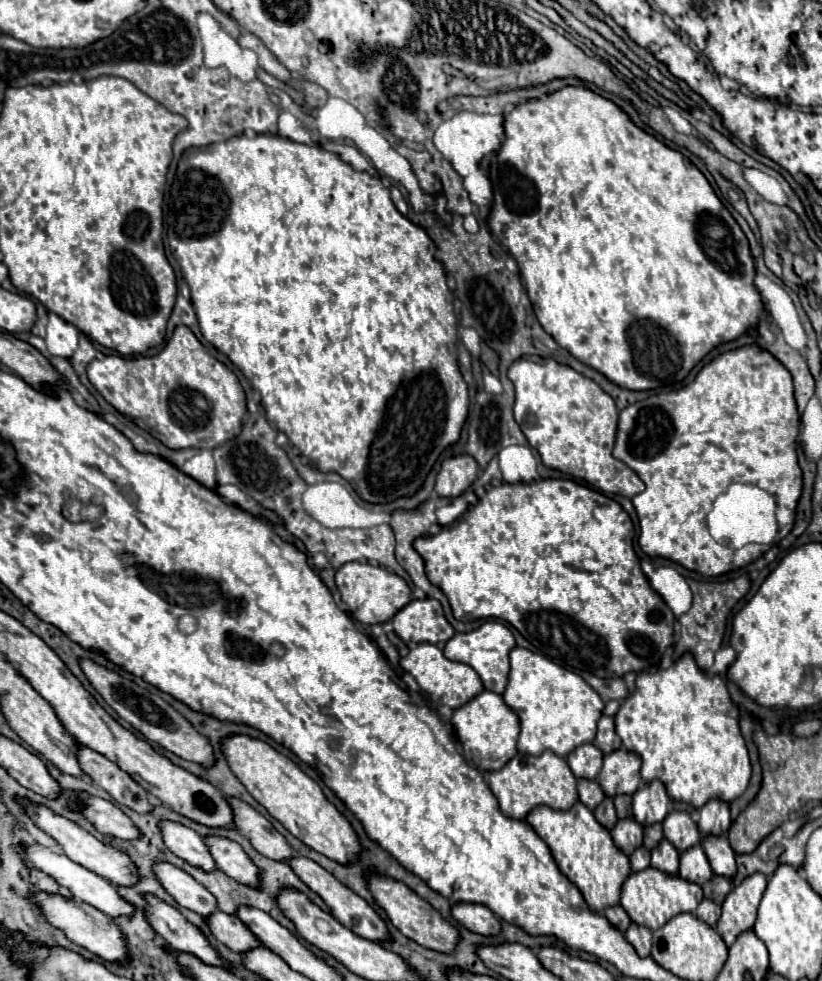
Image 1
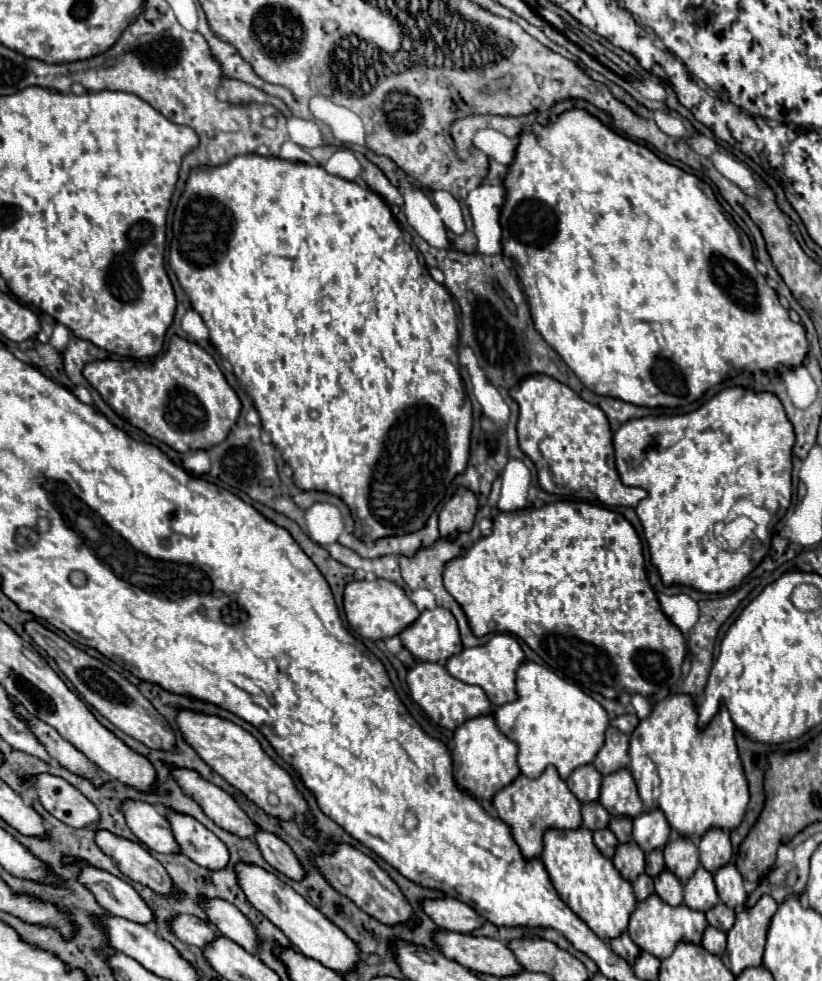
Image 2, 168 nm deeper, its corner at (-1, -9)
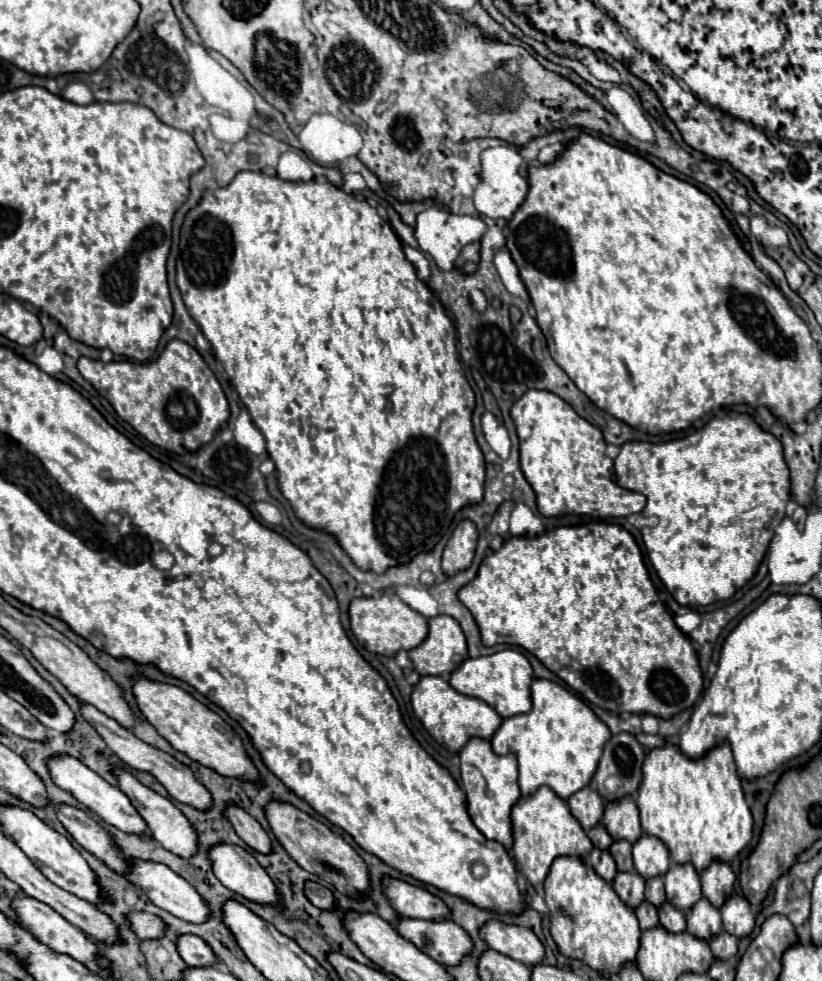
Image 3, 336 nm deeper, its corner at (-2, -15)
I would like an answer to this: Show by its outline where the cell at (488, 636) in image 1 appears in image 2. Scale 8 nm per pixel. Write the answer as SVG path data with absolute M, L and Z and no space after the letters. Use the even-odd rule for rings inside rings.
M495 634L485 646L475 646L475 648L465 648L461 654L455 654L447 660L447 670L453 678L465 682L465 684L475 684L485 690L493 706L501 706L507 702L513 702L517 698L515 690L515 672L517 668L525 662L525 654L519 646L519 642L511 634Z

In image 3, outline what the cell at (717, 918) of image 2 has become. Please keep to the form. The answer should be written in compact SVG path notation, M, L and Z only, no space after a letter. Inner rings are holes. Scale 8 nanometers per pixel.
M726 930L712 936L710 944L712 944L712 954L720 956L720 960L728 960L738 952L738 938L734 934L728 934Z

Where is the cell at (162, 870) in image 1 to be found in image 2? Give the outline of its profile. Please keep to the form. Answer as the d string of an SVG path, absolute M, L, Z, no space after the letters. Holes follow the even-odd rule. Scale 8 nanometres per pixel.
M97 830L95 844L129 880L145 884L159 894L167 894L173 888L169 874L141 844L121 838L109 830Z

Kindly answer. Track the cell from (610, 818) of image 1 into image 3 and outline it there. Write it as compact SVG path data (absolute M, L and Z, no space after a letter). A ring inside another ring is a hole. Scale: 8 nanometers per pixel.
M592 848L592 852L588 854L588 862L592 864L592 868L596 870L598 876L602 876L604 880L612 882L614 874L616 874L616 862L610 854L610 850L600 850L600 848Z

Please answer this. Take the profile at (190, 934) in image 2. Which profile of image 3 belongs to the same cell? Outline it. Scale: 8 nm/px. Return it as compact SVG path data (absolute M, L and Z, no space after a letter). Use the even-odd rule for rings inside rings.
M134 912L132 930L138 934L140 940L158 940L166 934L166 924L160 916L148 912Z

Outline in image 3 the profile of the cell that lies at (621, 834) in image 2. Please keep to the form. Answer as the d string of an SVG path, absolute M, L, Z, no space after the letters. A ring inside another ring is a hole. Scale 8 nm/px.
M614 840L610 846L610 852L618 864L620 870L624 872L632 872L634 864L632 864L632 844L628 840Z

